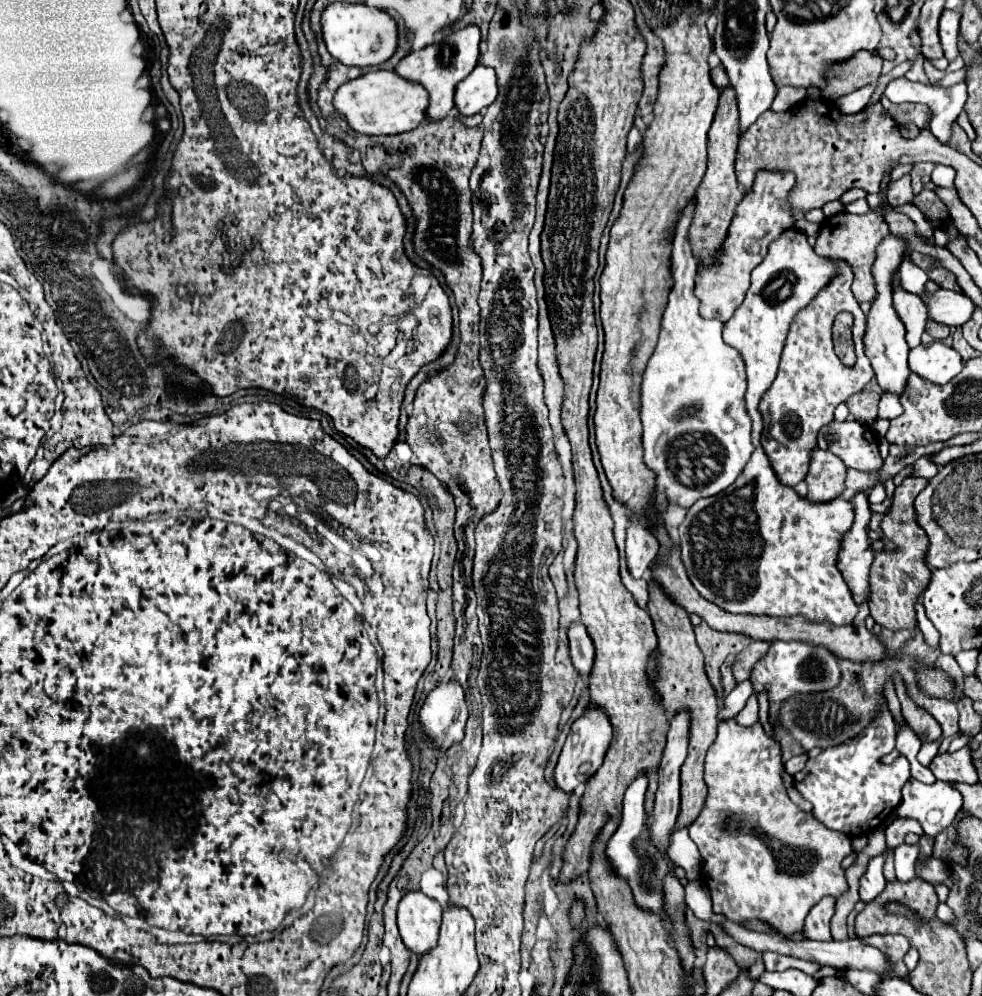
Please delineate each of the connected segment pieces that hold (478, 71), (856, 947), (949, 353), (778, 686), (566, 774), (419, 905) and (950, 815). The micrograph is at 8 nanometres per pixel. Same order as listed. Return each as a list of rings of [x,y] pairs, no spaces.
[[[476,65],[474,71],[456,87],[456,109],[462,115],[476,115],[486,109],[498,95],[496,73],[490,67]]]
[[[726,921],[724,923],[724,929],[742,945],[746,947],[752,947],[756,951],[776,951],[776,953],[784,953],[784,955],[792,955],[792,957],[798,957],[798,959],[806,959],[806,961],[812,961],[812,963],[818,963],[818,965],[828,965],[828,967],[834,967],[834,969],[866,969],[866,971],[872,971],[872,973],[878,973],[882,979],[894,979],[894,971],[892,971],[892,961],[876,947],[872,945],[866,945],[862,943],[862,939],[846,939],[846,941],[824,941],[824,943],[816,943],[812,939],[804,939],[804,941],[788,941],[788,939],[780,939],[780,937],[772,937],[772,935],[764,935],[764,933],[756,933],[756,931],[750,931],[750,929],[744,929],[740,927],[738,923],[732,923],[732,921]]]
[[[940,341],[918,345],[916,349],[910,349],[908,355],[910,371],[938,385],[944,385],[952,377],[956,377],[962,371],[962,365],[962,357],[952,347],[946,347]]]
[[[774,641],[768,653],[754,665],[750,679],[754,683],[754,693],[760,693],[762,689],[770,691],[770,723],[774,723],[780,703],[792,697],[794,693],[834,689],[840,681],[840,667],[836,663],[834,653],[830,653],[826,647],[816,647],[810,643],[796,643],[796,641],[794,643]]]
[[[588,705],[584,709],[584,715],[572,723],[572,729],[568,733],[568,739],[562,747],[558,765],[554,769],[554,781],[562,791],[574,791],[578,783],[586,781],[596,773],[596,769],[604,761],[604,753],[608,749],[608,743],[612,741],[612,723],[608,721],[608,715],[604,709],[596,709],[596,705]]]
[[[408,891],[398,903],[398,929],[404,945],[422,955],[436,947],[442,907],[422,891]]]
[[[910,779],[902,787],[902,801],[896,811],[900,817],[916,819],[926,835],[936,837],[940,831],[946,831],[962,811],[962,795],[948,781],[926,785]]]

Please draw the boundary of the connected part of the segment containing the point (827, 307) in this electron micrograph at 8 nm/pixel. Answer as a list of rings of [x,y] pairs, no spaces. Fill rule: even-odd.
[[[834,259],[836,267],[840,267],[840,275],[808,303],[808,307],[796,313],[792,327],[788,329],[788,337],[784,343],[780,369],[764,393],[760,401],[760,413],[764,417],[764,431],[762,431],[762,447],[766,455],[772,459],[772,467],[778,479],[784,485],[794,487],[802,481],[808,473],[810,451],[816,447],[818,431],[834,419],[834,411],[838,403],[846,401],[850,395],[860,393],[866,383],[874,377],[874,369],[864,353],[864,331],[866,331],[866,315],[862,313],[858,301],[854,299],[850,285],[852,285],[852,267],[848,263]],[[838,311],[854,313],[854,329],[856,329],[856,365],[844,365],[832,345],[832,323]]]

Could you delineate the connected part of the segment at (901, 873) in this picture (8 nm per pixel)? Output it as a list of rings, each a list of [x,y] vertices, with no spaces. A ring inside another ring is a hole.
[[[902,843],[894,849],[894,869],[896,869],[896,877],[900,881],[910,881],[916,877],[916,857],[920,853],[918,845],[906,845]]]

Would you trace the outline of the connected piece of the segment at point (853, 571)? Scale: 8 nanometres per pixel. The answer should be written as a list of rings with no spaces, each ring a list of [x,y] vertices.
[[[858,491],[850,503],[854,505],[854,523],[842,535],[838,567],[846,583],[850,585],[856,603],[862,603],[862,601],[868,601],[868,587],[870,587],[868,569],[874,559],[874,551],[866,535],[866,527],[872,517],[872,511],[870,511],[866,491]]]

